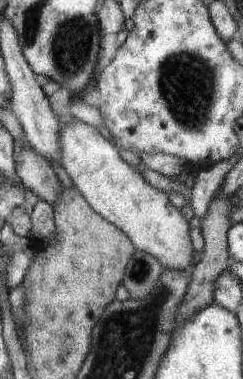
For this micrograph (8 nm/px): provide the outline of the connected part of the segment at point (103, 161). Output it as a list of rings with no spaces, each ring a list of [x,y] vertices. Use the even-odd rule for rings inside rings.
[[[82,120],[72,121],[58,131],[62,151],[61,165],[74,186],[94,211],[123,231],[136,250],[153,255],[164,268],[174,271],[194,269],[194,247],[190,241],[190,223],[181,210],[167,200],[167,194],[154,189],[134,171],[96,126]]]

